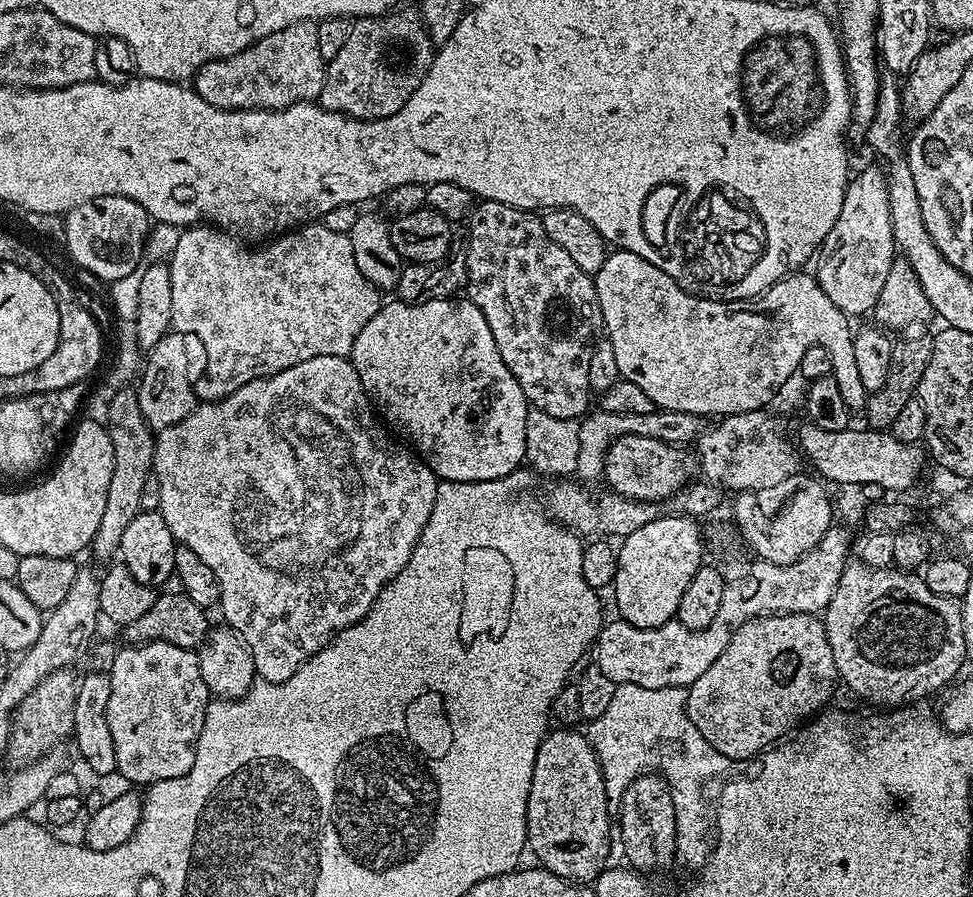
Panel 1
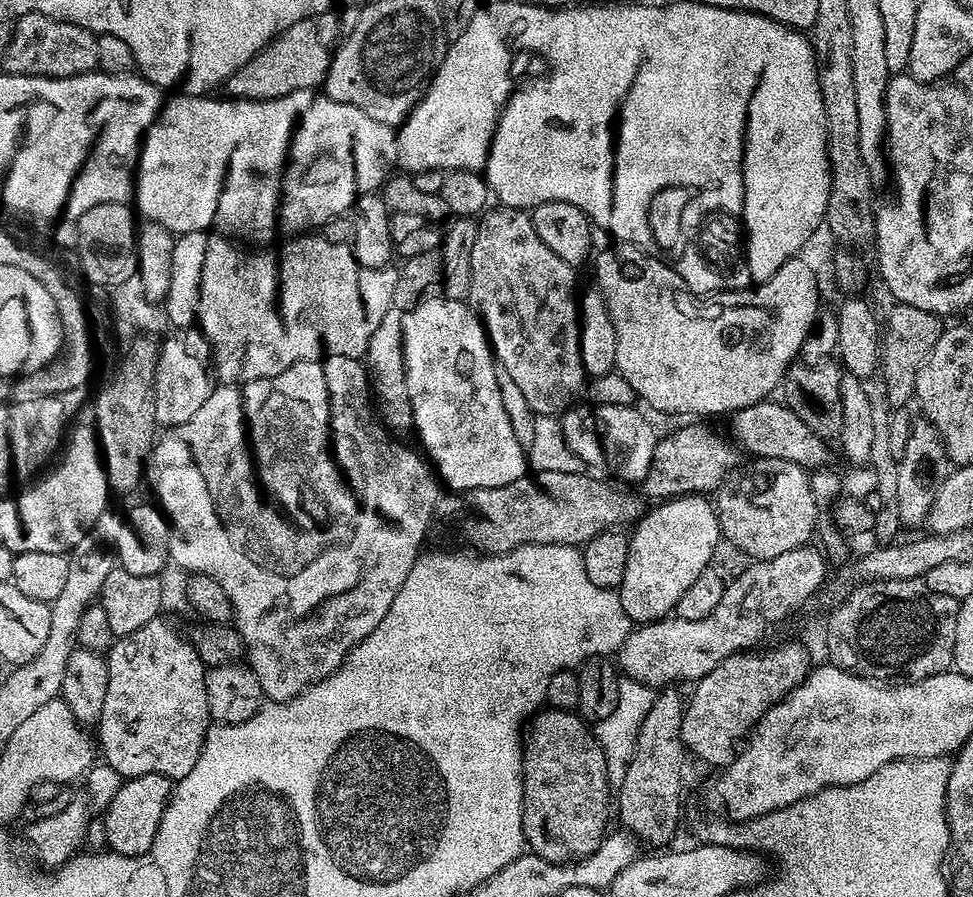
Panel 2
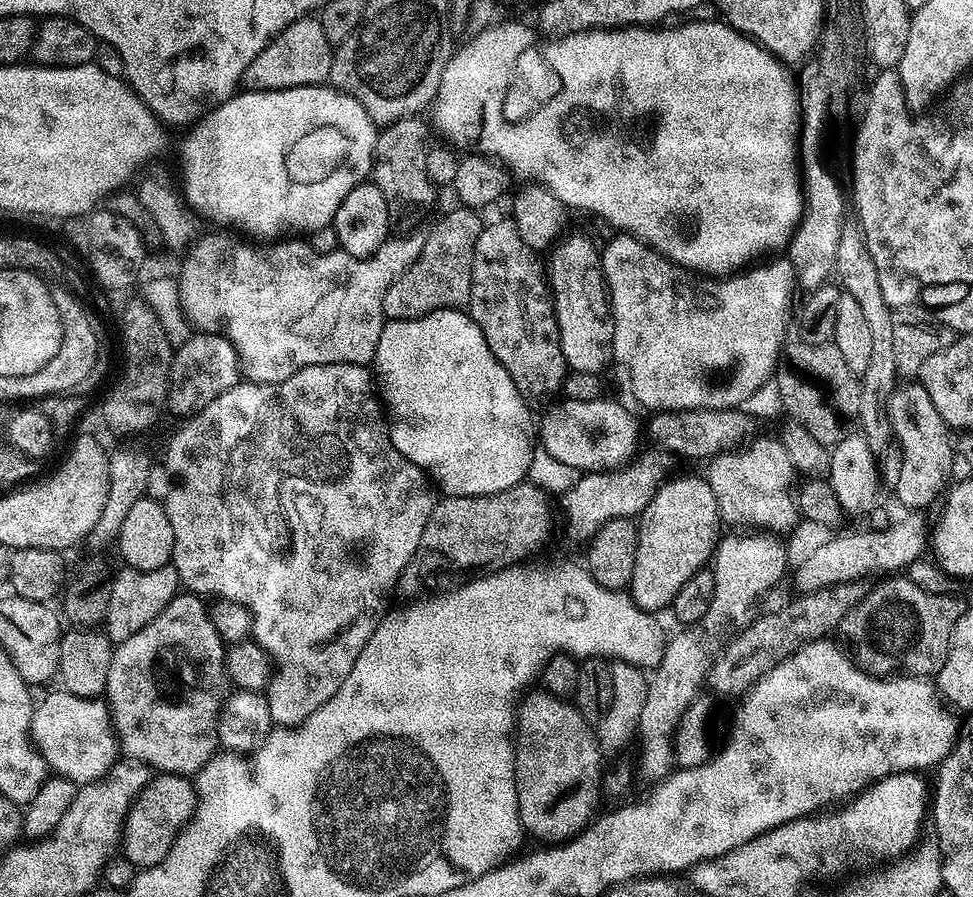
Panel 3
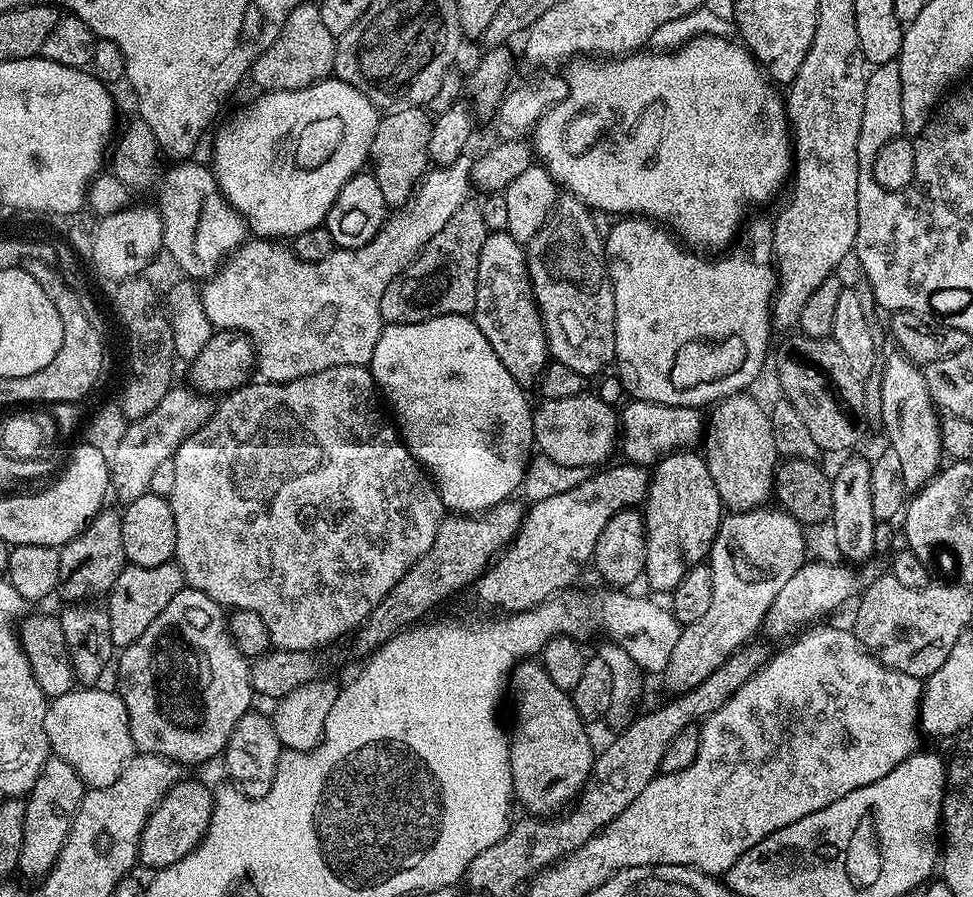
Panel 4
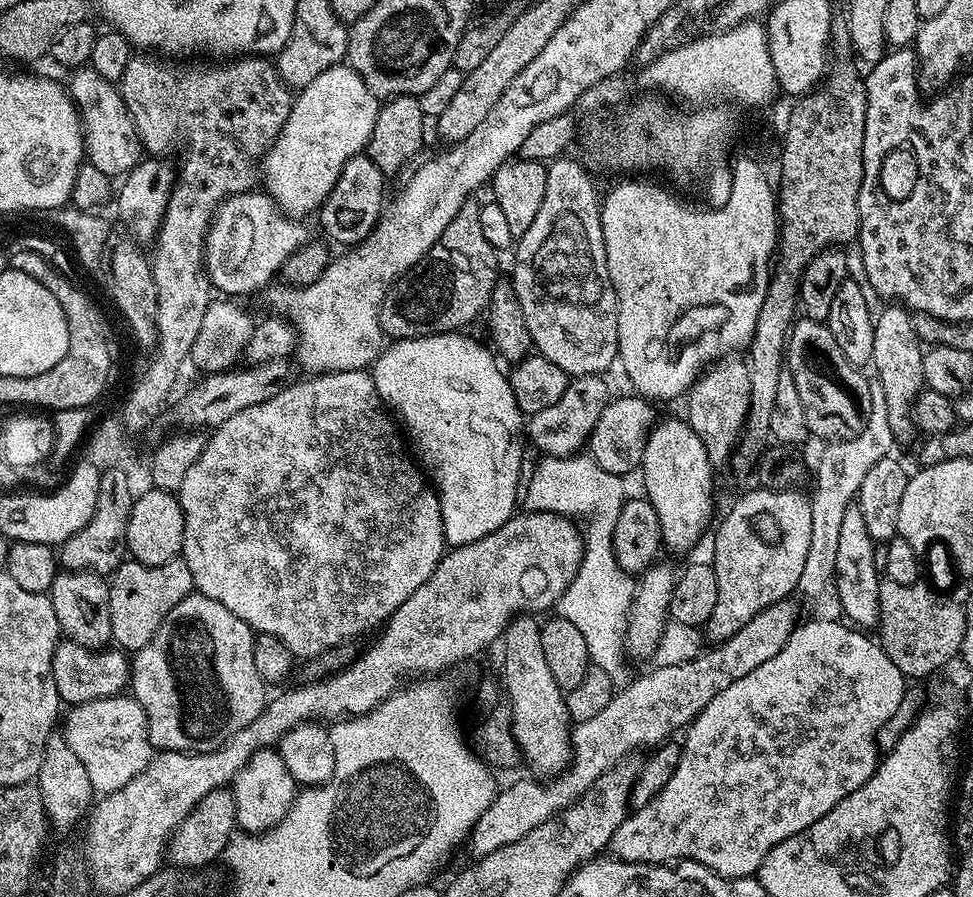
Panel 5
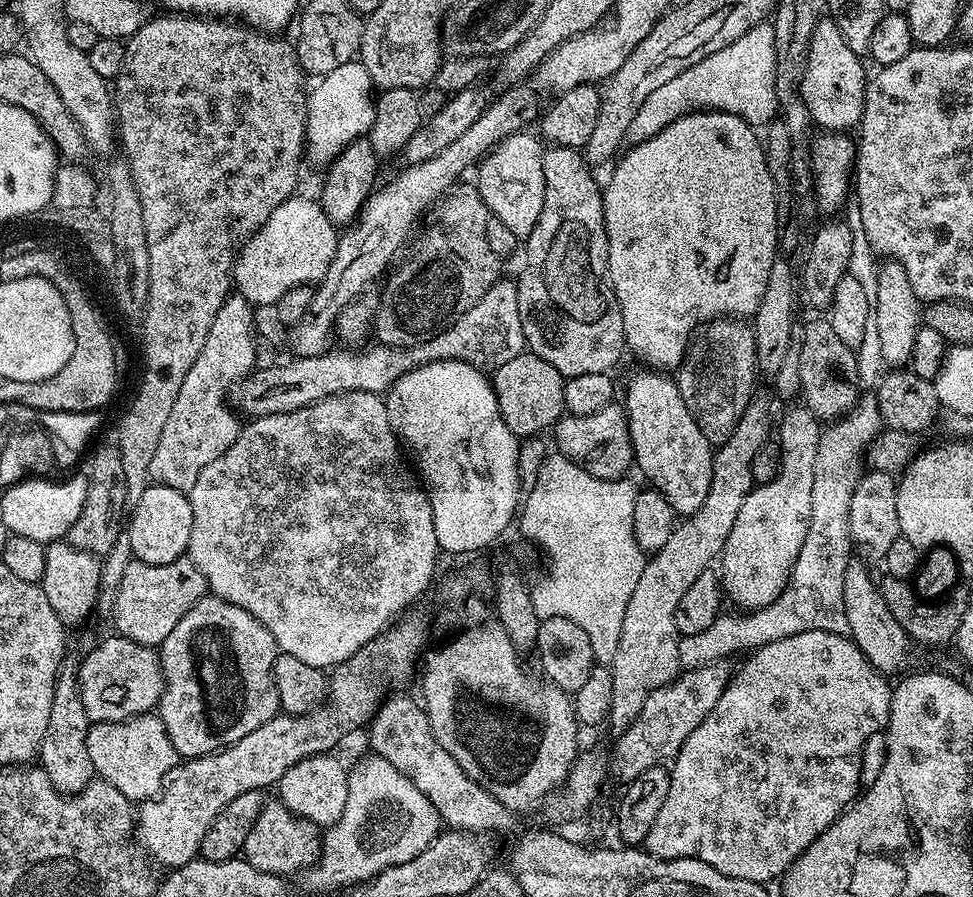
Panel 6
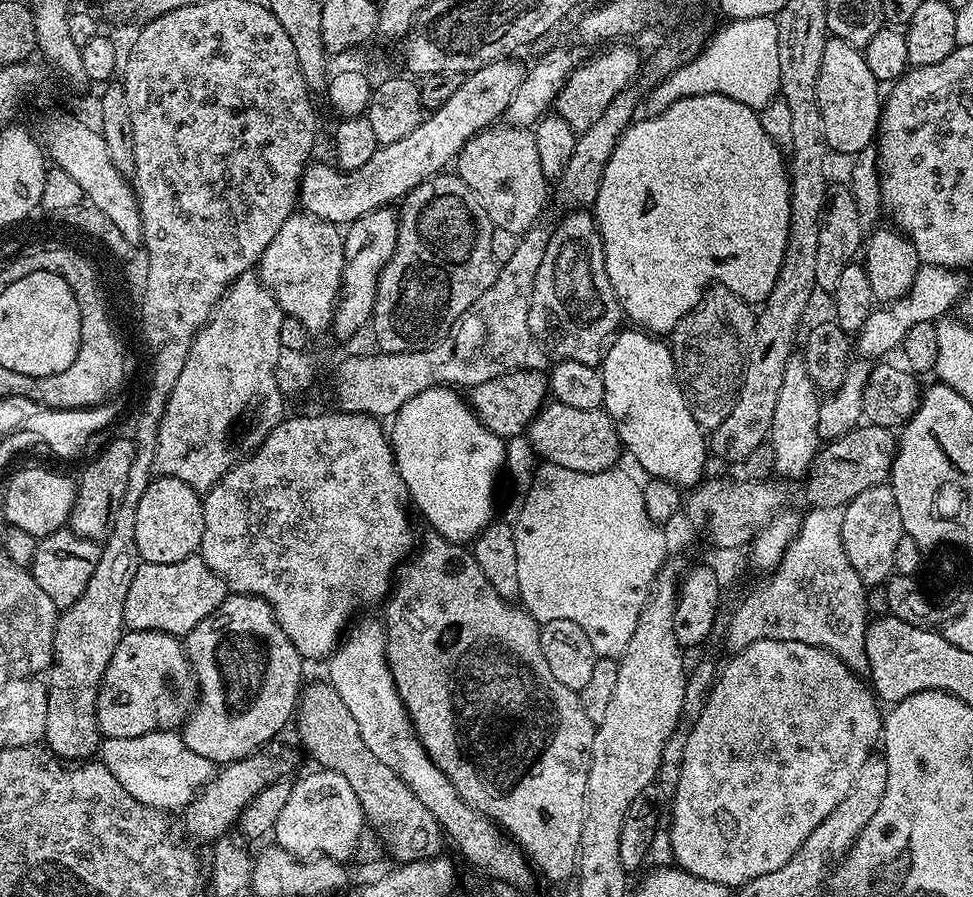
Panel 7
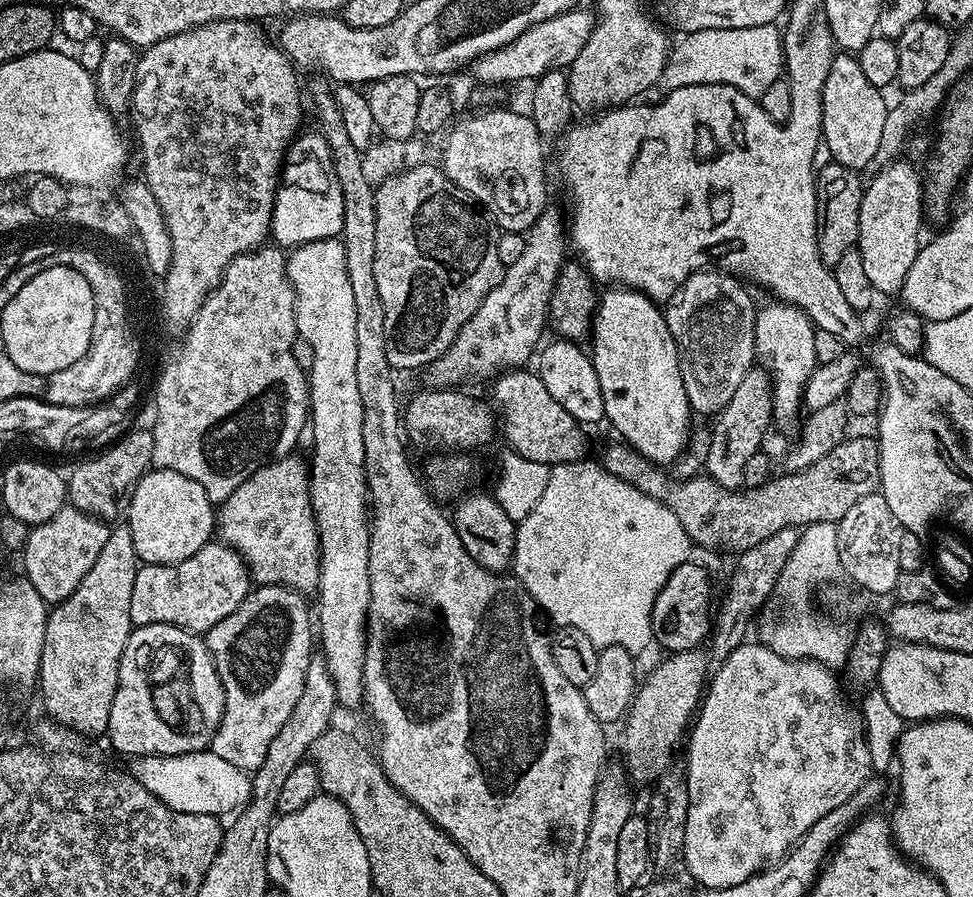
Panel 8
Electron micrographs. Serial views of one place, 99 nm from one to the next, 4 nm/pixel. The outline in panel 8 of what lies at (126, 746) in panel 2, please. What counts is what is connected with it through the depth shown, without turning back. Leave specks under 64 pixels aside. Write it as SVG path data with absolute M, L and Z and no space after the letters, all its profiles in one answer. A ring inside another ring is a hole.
M281 584L253 587L234 614L226 614L218 626L206 633L206 643L224 687L224 713L210 751L249 774L262 766L266 750L270 750L270 742L278 738L278 730L282 730L294 706L298 706L298 698L306 682L306 670L314 655L314 616L308 613L308 604L304 600L307 599L301 593Z

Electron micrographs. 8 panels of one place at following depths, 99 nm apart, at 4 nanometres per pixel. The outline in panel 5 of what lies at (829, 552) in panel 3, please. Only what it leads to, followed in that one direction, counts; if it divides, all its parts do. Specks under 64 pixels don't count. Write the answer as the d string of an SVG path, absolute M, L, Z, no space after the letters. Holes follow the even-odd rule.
M786 599L772 604L766 610L759 612L750 622L746 622L746 626L742 626L742 630L738 630L738 634L734 634L728 640L719 641L715 646L712 646L712 649L709 647L707 650L701 651L700 655L695 656L690 662L682 662L678 666L653 667L652 672L646 673L645 676L640 676L637 680L636 677L629 679L627 684L613 694L610 703L597 716L573 727L572 763L560 775L545 779L543 782L536 778L516 780L509 788L501 787L497 791L492 805L484 811L482 818L473 826L472 835L466 841L467 847L472 847L473 857L485 856L510 842L518 842L518 838L526 838L526 834L530 834L530 830L542 826L550 817L563 812L578 798L582 798L582 794L586 794L590 790L590 786L594 786L594 782L598 782L598 778L602 778L602 774L606 774L606 770L627 761L631 757L628 756L631 752L636 752L639 748L651 750L665 743L669 738L675 737L672 735L676 731L679 733L681 730L687 729L697 714L708 705L710 698L722 694L722 690L726 690L726 686L734 686L734 682L738 682L738 678L746 678L746 674L750 674L750 670L758 670L758 666L762 666L762 662L774 658L774 654L778 654L778 650L782 650L782 646L786 646L790 634L798 626L796 608L792 603L791 599Z

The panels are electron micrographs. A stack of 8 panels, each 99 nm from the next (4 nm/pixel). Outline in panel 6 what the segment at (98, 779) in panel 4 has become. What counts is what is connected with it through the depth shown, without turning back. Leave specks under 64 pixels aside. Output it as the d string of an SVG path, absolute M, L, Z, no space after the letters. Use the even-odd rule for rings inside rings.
M145 714L122 722L93 723L88 729L86 750L90 750L90 762L94 762L96 776L110 782L110 786L118 786L118 790L122 790L122 794L133 802L159 796L168 773L178 763L176 751L159 714Z

